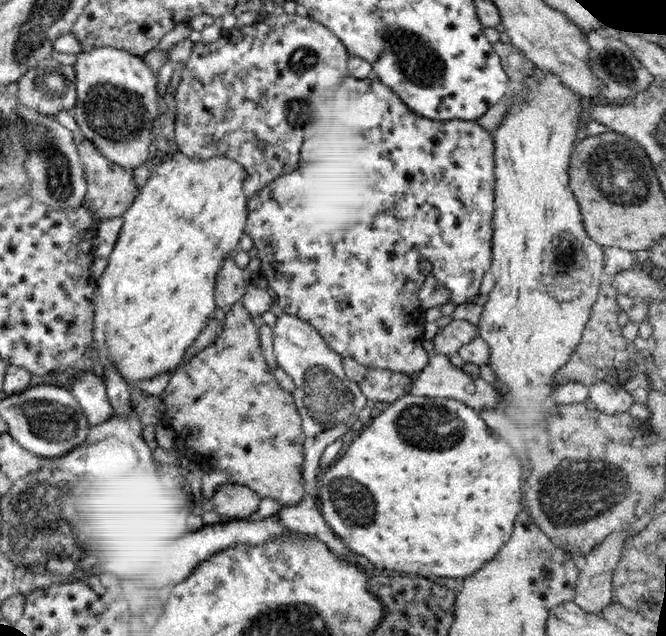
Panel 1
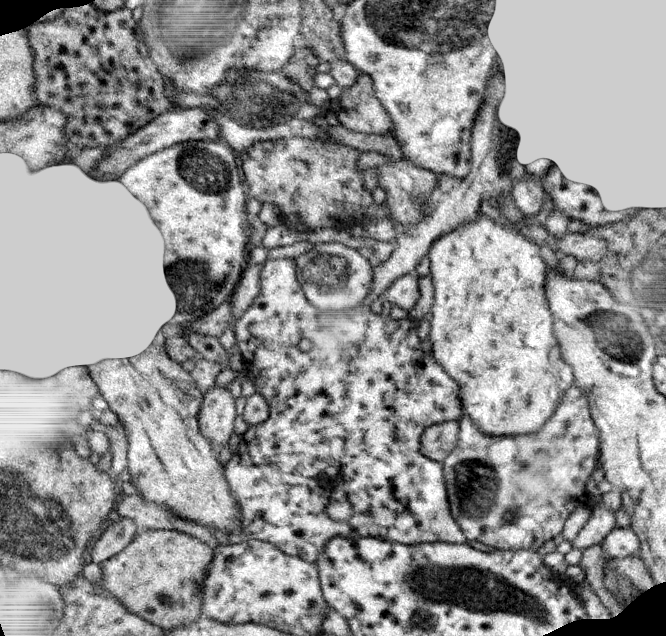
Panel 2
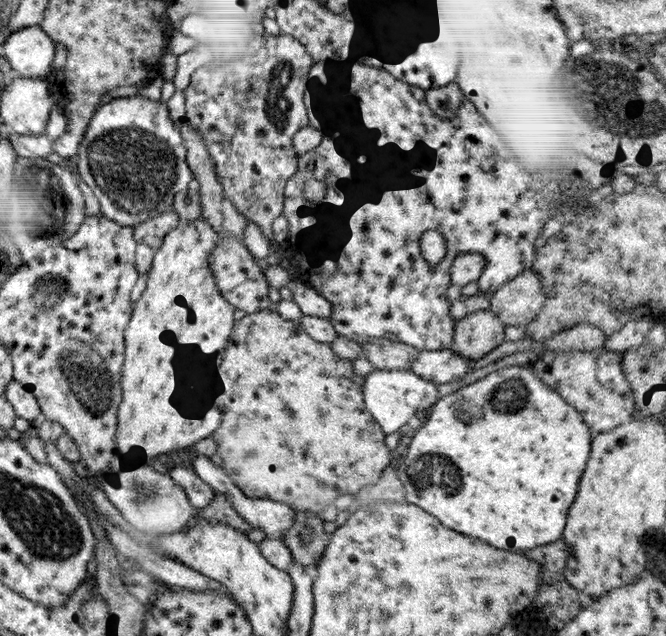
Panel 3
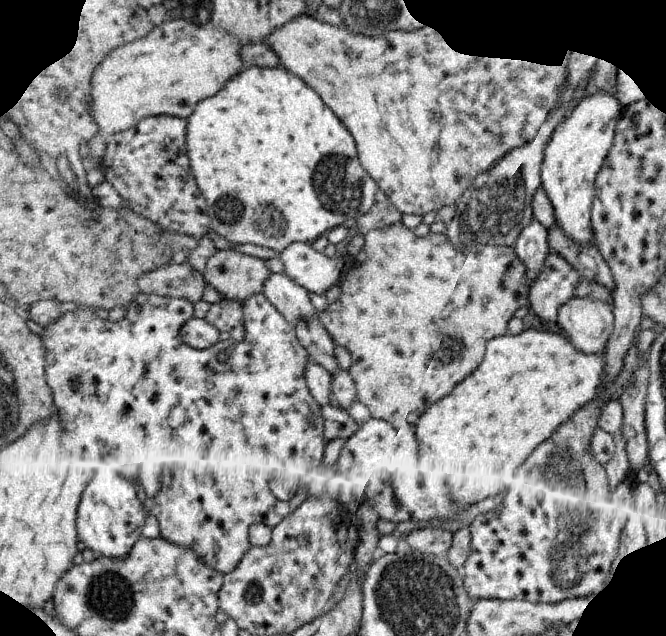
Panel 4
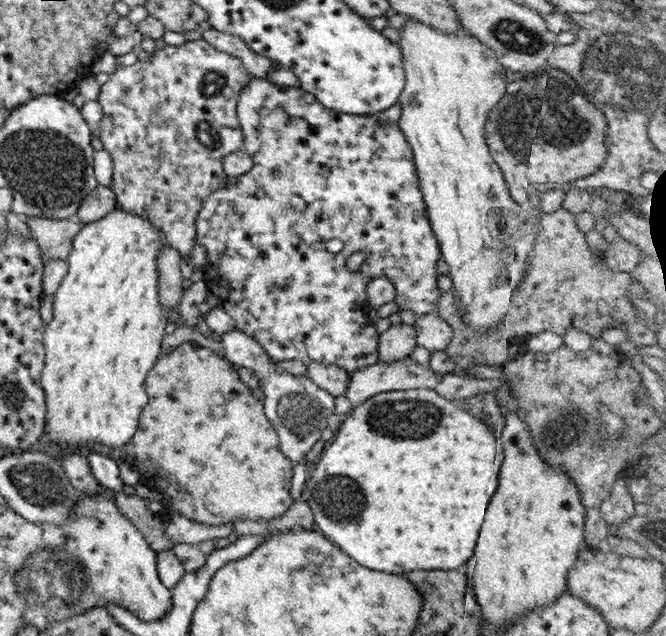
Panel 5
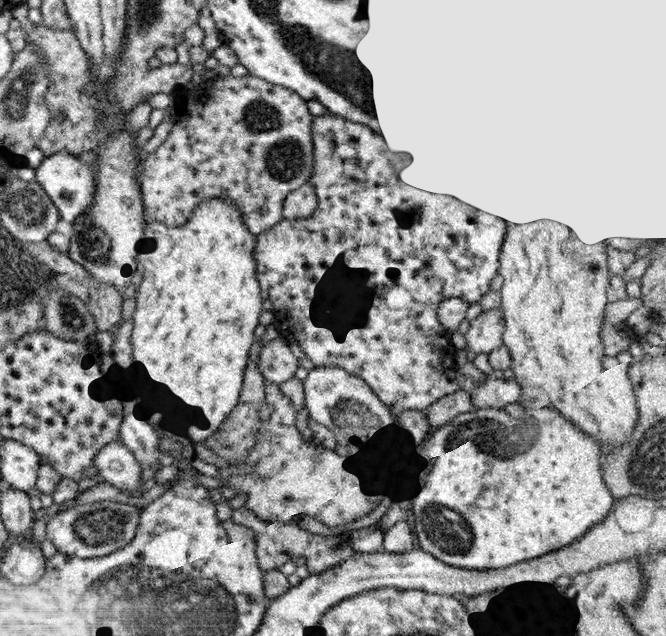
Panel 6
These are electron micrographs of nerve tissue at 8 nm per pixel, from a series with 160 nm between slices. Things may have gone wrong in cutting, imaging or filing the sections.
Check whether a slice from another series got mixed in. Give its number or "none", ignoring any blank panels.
none

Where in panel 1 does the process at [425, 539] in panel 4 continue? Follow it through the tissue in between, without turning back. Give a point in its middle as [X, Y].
[109, 190]

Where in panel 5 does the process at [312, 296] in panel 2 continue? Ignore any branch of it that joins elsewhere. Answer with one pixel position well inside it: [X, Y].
[299, 410]

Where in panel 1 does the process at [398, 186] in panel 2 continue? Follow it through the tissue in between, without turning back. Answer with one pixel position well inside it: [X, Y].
[231, 281]

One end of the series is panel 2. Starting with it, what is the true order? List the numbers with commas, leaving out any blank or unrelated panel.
2, 6, 1, 5, 3, 4

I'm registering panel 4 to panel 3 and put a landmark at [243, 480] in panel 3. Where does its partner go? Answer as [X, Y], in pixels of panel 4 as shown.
[508, 279]

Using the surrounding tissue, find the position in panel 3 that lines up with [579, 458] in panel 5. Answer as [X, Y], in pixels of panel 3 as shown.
[663, 460]

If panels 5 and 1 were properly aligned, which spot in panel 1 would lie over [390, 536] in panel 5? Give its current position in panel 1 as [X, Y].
[396, 540]

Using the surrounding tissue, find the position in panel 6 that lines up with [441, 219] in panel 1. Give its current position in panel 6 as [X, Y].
[437, 236]

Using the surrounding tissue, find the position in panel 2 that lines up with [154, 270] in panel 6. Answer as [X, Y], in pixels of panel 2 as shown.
[552, 332]

